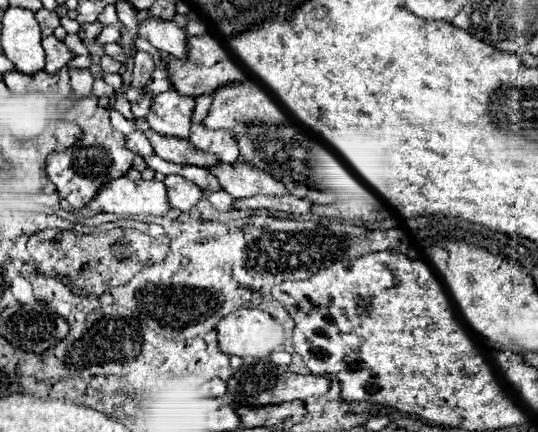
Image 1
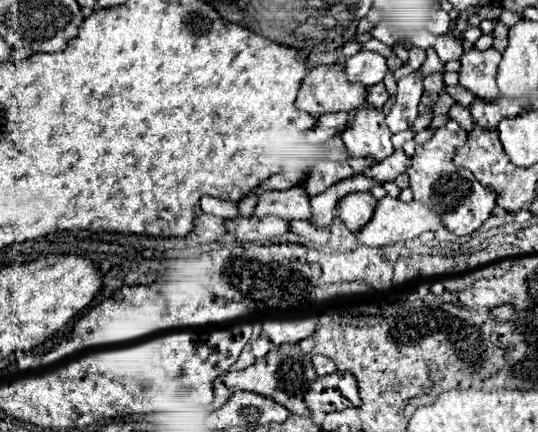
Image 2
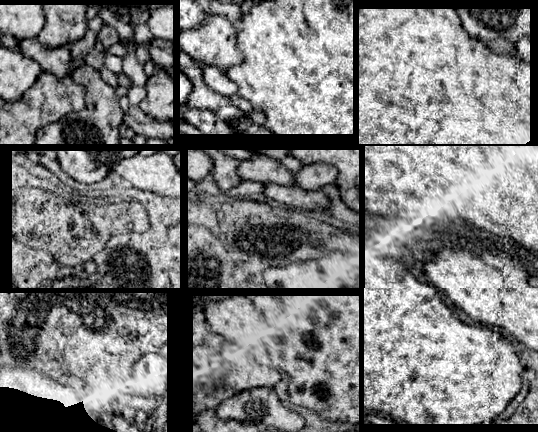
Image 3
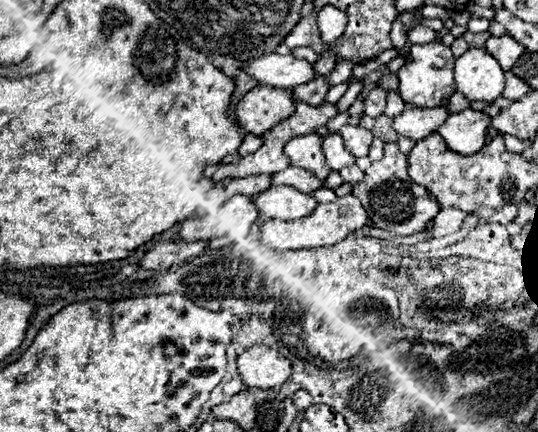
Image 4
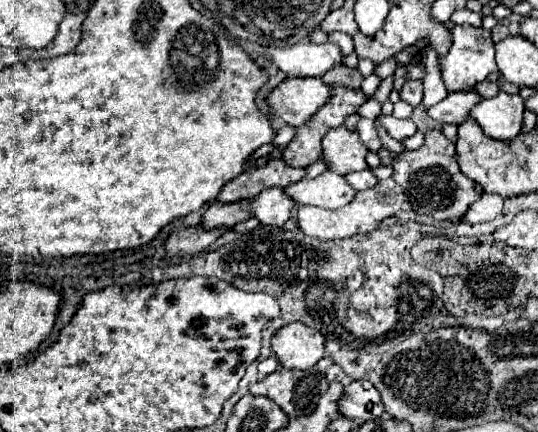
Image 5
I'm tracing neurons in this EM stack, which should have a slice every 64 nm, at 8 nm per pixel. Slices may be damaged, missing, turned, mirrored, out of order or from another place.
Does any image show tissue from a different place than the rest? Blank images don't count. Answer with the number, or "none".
none

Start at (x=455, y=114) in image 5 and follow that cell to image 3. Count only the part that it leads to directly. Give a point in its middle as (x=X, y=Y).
(x=56, y=61)

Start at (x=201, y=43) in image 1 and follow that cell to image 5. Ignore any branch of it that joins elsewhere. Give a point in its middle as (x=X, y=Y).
(x=295, y=100)

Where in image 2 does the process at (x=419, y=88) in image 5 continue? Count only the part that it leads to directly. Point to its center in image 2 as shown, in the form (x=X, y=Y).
(x=434, y=84)

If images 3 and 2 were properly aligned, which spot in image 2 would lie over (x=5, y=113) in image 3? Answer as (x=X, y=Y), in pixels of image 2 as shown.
(x=528, y=178)

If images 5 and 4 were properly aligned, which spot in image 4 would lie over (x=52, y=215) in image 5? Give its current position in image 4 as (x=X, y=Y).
(x=20, y=232)

